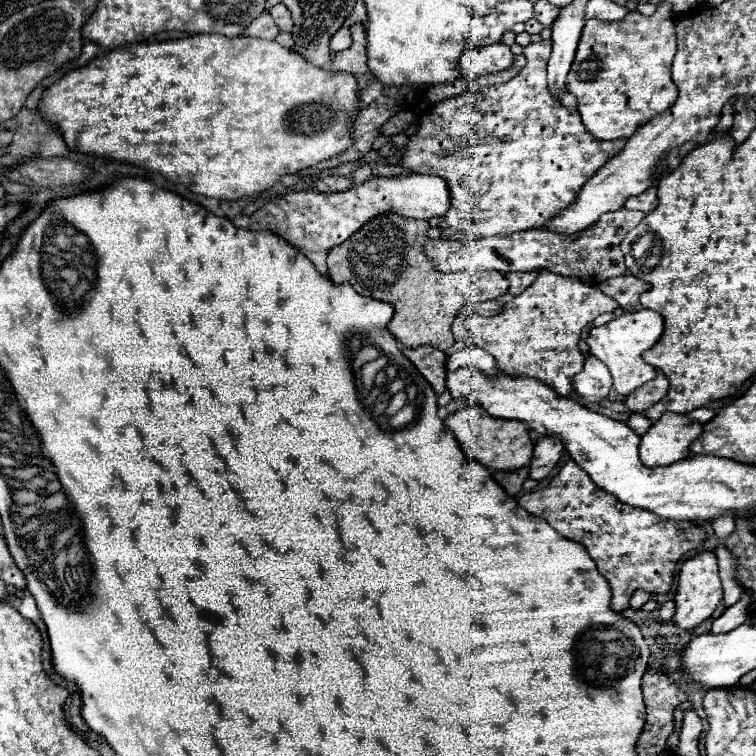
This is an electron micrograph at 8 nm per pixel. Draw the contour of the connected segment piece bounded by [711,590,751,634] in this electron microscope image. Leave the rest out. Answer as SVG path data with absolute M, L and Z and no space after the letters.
M743 590L739 602L733 604L733 606L729 606L729 608L713 622L711 632L715 632L715 634L729 632L729 630L741 626L743 622L747 622L747 618L749 618L749 606L751 606L751 596L749 596L749 592Z

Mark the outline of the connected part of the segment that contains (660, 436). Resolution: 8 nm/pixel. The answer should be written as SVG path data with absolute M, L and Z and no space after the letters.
M665 412L641 438L639 456L649 468L669 466L689 456L689 444L699 438L701 432L703 426L697 420Z

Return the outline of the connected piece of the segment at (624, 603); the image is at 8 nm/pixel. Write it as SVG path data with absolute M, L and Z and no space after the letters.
M569 460L547 488L525 492L519 506L547 520L561 536L583 544L595 560L601 576L611 586L611 608L623 612L629 608L629 598L635 590L645 590L653 596L669 592L677 560L701 546L707 534L693 522L665 520L641 508L629 508L615 496L597 488L591 478Z

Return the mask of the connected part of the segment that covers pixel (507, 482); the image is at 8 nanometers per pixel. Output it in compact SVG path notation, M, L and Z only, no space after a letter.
M519 468L511 472L493 472L493 478L505 488L509 496L519 496L523 482L529 478L529 468Z

